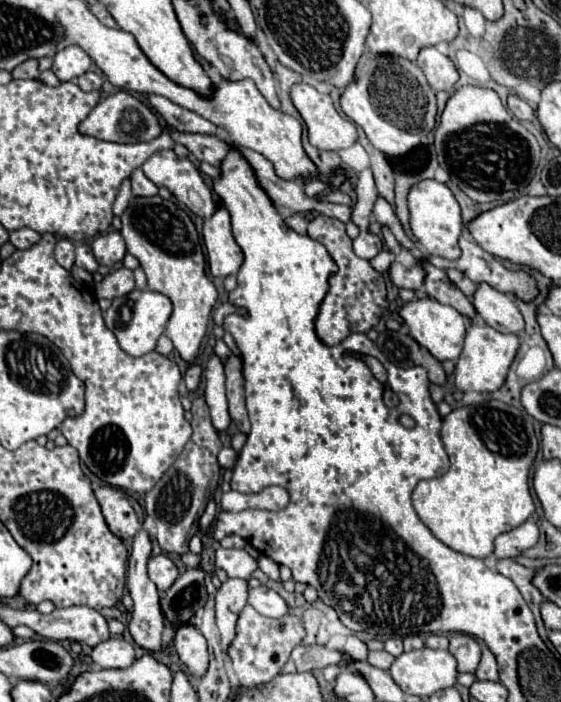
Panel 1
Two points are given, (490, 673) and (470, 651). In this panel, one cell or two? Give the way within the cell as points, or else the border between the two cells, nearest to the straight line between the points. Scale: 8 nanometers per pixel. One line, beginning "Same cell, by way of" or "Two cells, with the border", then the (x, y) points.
Two cells, with the border (475, 675), (475, 672), (477, 671), (477, 668), (479, 667), (482, 658), (481, 643)

